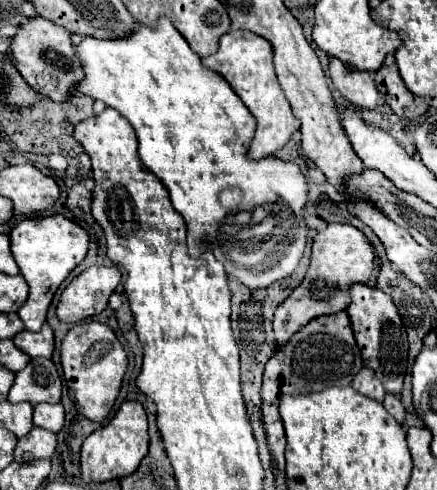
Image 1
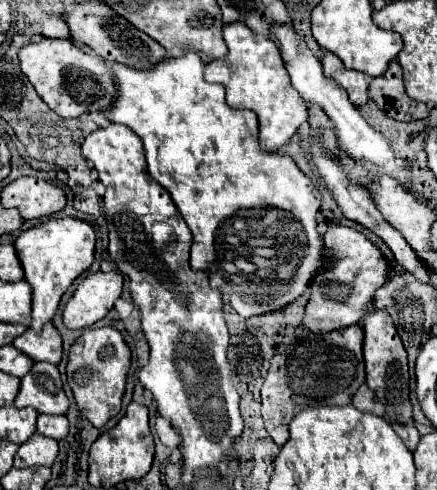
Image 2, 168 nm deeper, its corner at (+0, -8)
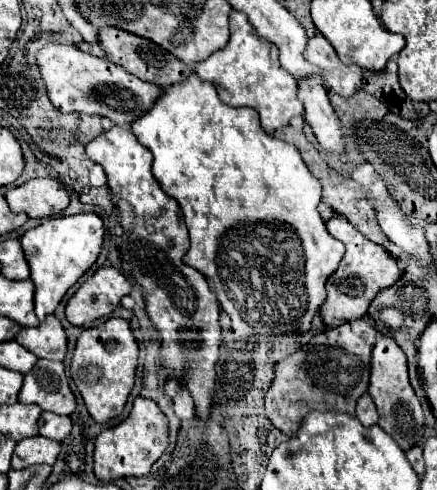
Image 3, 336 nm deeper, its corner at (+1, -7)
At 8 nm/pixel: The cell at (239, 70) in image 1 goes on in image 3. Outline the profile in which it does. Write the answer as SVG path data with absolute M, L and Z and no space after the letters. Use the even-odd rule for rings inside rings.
M231 11L229 15L231 39L225 49L215 51L209 59L195 65L195 73L203 81L215 85L219 99L231 107L253 107L261 115L261 127L267 133L285 129L291 117L303 113L303 103L297 99L297 81L279 65L277 47L257 35L247 15Z

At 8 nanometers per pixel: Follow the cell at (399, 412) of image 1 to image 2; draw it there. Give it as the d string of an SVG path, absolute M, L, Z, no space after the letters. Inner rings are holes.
M408 424L408 426L394 426L394 430L396 430L396 434L402 438L402 442L406 444L406 448L408 448L410 452L414 452L416 446L418 446L418 440L420 440L418 430L416 430L412 424Z

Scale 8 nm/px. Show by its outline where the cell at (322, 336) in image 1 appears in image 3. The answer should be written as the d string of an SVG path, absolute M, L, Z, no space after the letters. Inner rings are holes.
M357 319L313 335L307 345L301 345L301 349L287 359L275 363L275 379L265 395L265 413L273 427L291 437L311 409L345 411L353 415L357 399L367 391L375 339L377 329L369 327L363 319Z

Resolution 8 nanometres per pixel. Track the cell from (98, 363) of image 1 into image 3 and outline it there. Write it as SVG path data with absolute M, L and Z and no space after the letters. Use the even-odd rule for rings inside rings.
M109 319L107 325L89 327L79 335L71 361L71 379L75 381L93 421L107 423L109 419L123 413L123 407L135 383L137 351L139 347L131 333L131 327L123 319Z

